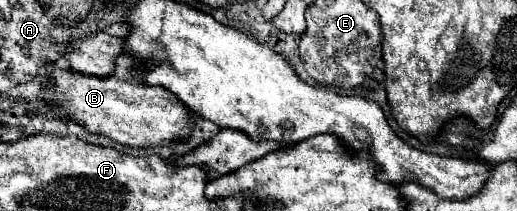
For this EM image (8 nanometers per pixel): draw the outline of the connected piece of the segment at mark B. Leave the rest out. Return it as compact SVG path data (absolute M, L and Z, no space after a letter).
M122 54L116 60L116 68L108 76L88 76L70 68L58 68L56 64L48 64L48 82L42 84L42 94L44 100L52 102L50 110L56 112L60 118L70 118L78 122L82 128L86 128L90 134L104 134L112 138L118 144L124 146L136 146L136 148L146 148L146 146L156 146L156 144L168 144L178 138L188 138L190 136L190 114L186 112L186 106L170 94L162 86L148 86L138 82L136 78L130 76L134 60L126 54Z

